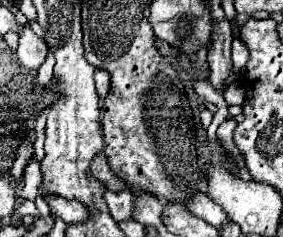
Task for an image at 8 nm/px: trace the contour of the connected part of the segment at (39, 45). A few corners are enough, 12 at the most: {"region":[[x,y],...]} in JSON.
{"region":[[29,25],[19,35],[17,59],[37,71],[49,49]]}

